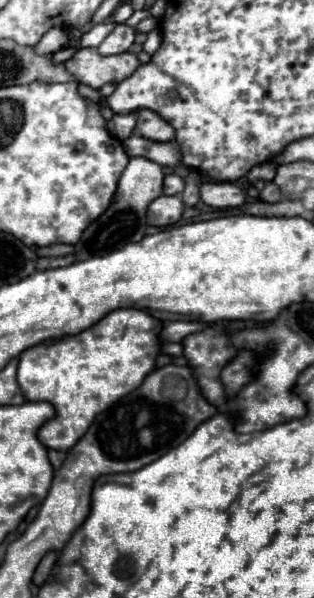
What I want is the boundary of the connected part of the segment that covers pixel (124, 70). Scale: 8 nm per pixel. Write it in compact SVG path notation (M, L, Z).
M82 48L68 62L66 70L90 88L102 88L108 82L120 82L140 66L136 54L102 56L98 48Z

